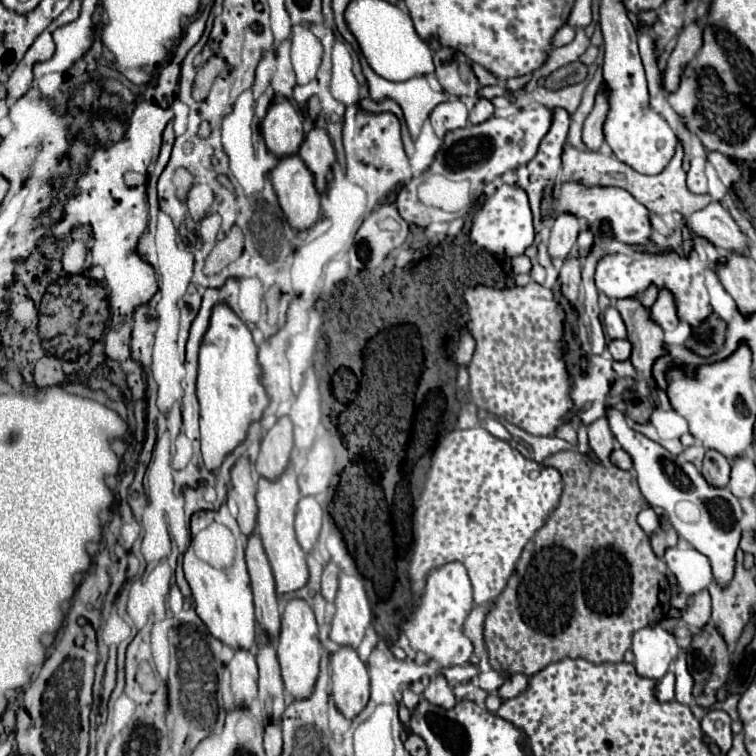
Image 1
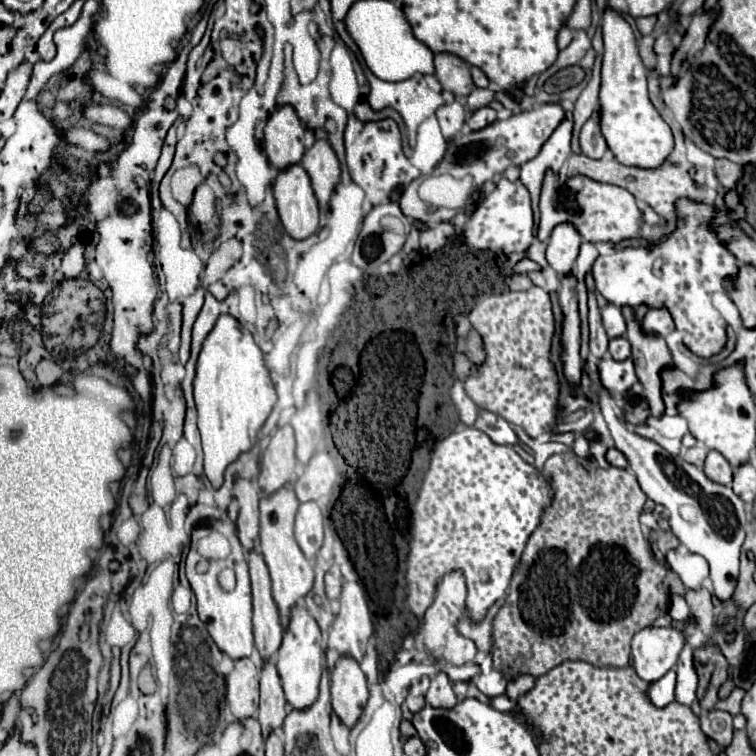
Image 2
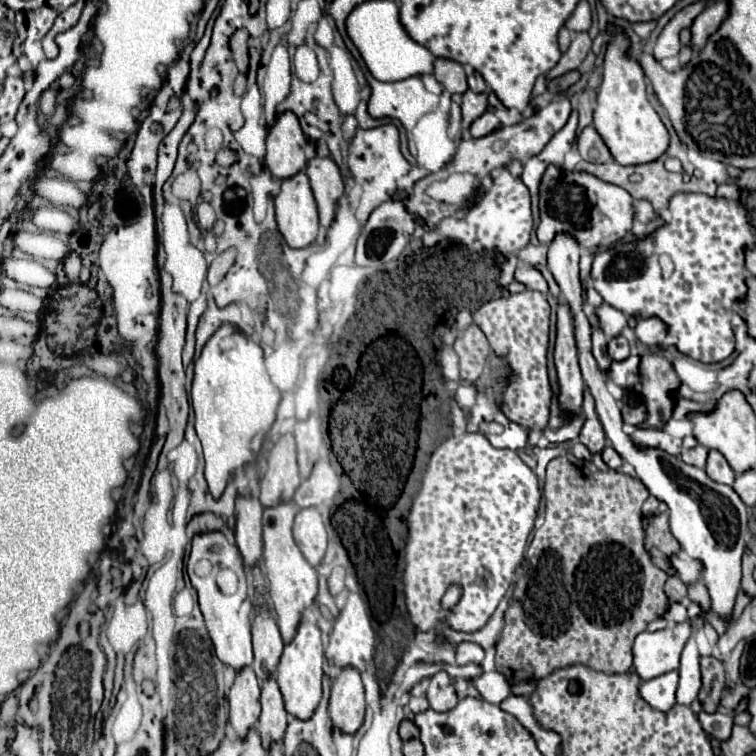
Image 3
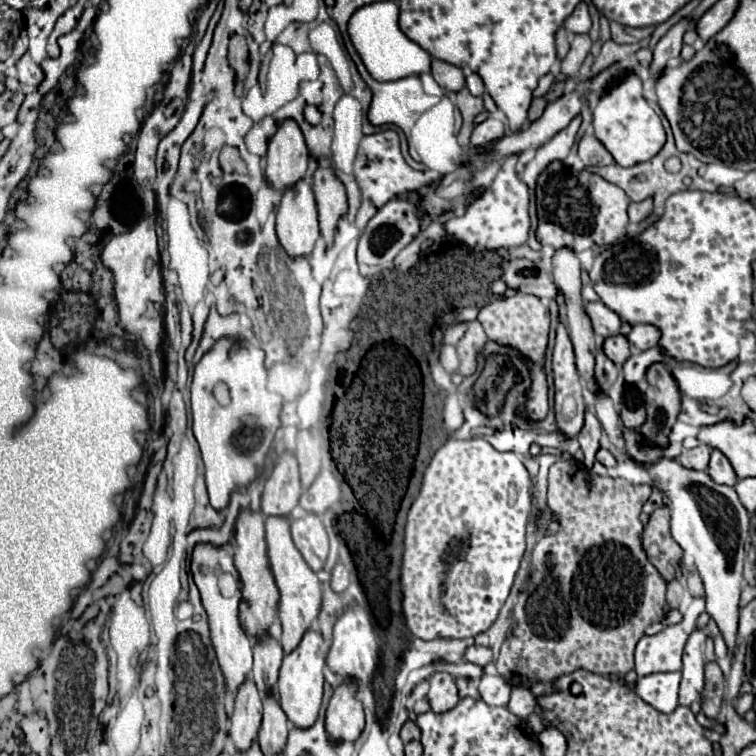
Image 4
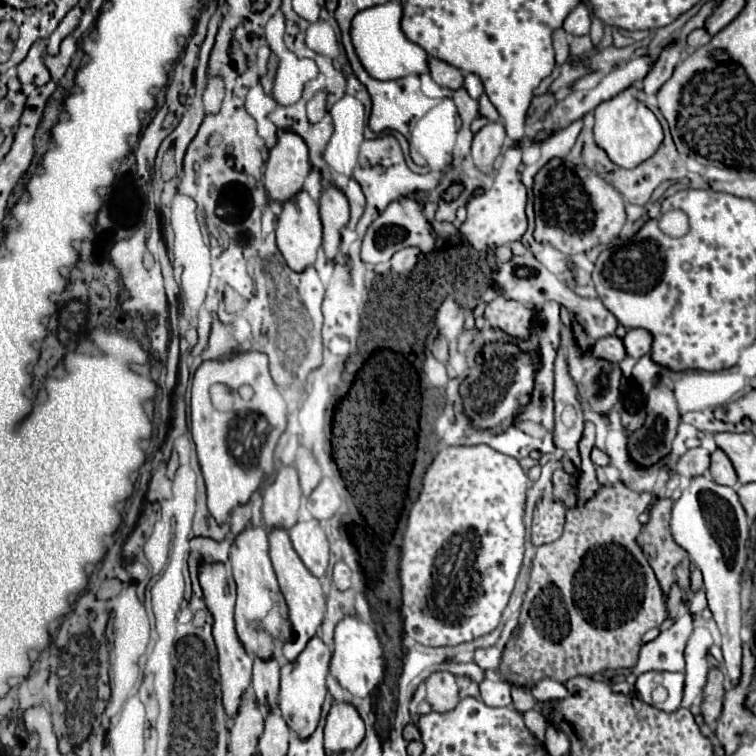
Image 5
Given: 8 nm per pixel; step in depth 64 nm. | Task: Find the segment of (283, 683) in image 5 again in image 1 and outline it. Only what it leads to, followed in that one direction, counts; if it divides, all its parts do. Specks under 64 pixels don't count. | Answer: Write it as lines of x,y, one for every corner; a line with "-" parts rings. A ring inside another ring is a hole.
290,598
286,602
284,614
282,614
282,630
276,642
276,654
282,668
282,680
286,686
286,692
292,700
306,700
312,696
312,688
316,684
316,676
320,672
320,656
322,656
322,644
318,640
318,624
314,618
312,608
300,600

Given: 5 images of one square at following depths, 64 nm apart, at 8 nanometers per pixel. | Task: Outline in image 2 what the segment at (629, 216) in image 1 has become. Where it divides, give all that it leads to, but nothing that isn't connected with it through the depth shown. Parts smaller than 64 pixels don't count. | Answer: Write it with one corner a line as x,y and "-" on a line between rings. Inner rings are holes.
546,172
542,196
540,196
540,224
538,240
546,242
556,224
572,224
584,242
622,242
626,238
636,238
640,222
640,210
636,198
620,186
602,184
588,176
572,176
560,180
556,172

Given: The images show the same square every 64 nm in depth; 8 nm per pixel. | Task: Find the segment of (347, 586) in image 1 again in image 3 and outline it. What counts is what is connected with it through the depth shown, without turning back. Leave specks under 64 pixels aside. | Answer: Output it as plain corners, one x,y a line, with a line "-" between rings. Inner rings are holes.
350,592
346,606
342,608
340,616
334,622
334,630
330,634
330,644
326,648
326,658
338,668
356,668
358,672
364,672
366,666
372,662
374,646
376,646
376,634
372,630
366,604
362,602
362,598
358,594

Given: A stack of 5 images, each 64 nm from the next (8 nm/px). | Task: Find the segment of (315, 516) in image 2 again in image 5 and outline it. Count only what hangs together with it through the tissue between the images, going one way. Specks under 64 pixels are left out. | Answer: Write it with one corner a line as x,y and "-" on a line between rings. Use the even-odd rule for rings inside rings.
318,520
298,522
290,530
290,540
302,564
316,578
322,578
328,568
328,540
320,528
320,522

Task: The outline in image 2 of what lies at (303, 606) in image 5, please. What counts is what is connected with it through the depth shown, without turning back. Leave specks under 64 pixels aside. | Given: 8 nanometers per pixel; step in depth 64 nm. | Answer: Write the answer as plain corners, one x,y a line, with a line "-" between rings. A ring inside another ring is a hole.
286,486
268,498
260,498
260,538
258,550
262,550
264,562
270,570
272,580
272,598
280,610
282,628
288,630
292,608
312,592
314,584
314,568
312,562
302,554
300,546
294,540
294,516
300,502
296,500
294,488

